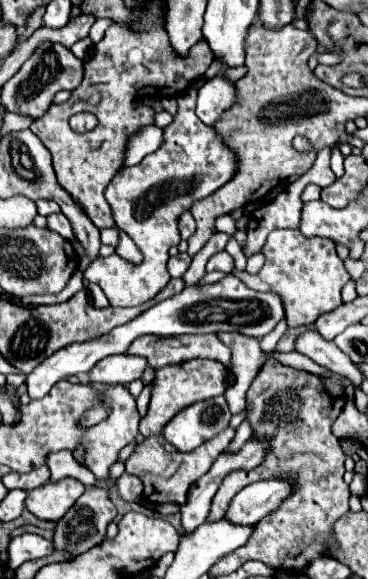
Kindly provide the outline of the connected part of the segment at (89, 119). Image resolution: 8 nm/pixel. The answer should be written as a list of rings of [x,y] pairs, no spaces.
[[[82,112],[82,114],[74,114],[70,118],[70,126],[74,132],[88,132],[94,130],[98,126],[98,118],[94,114]]]

